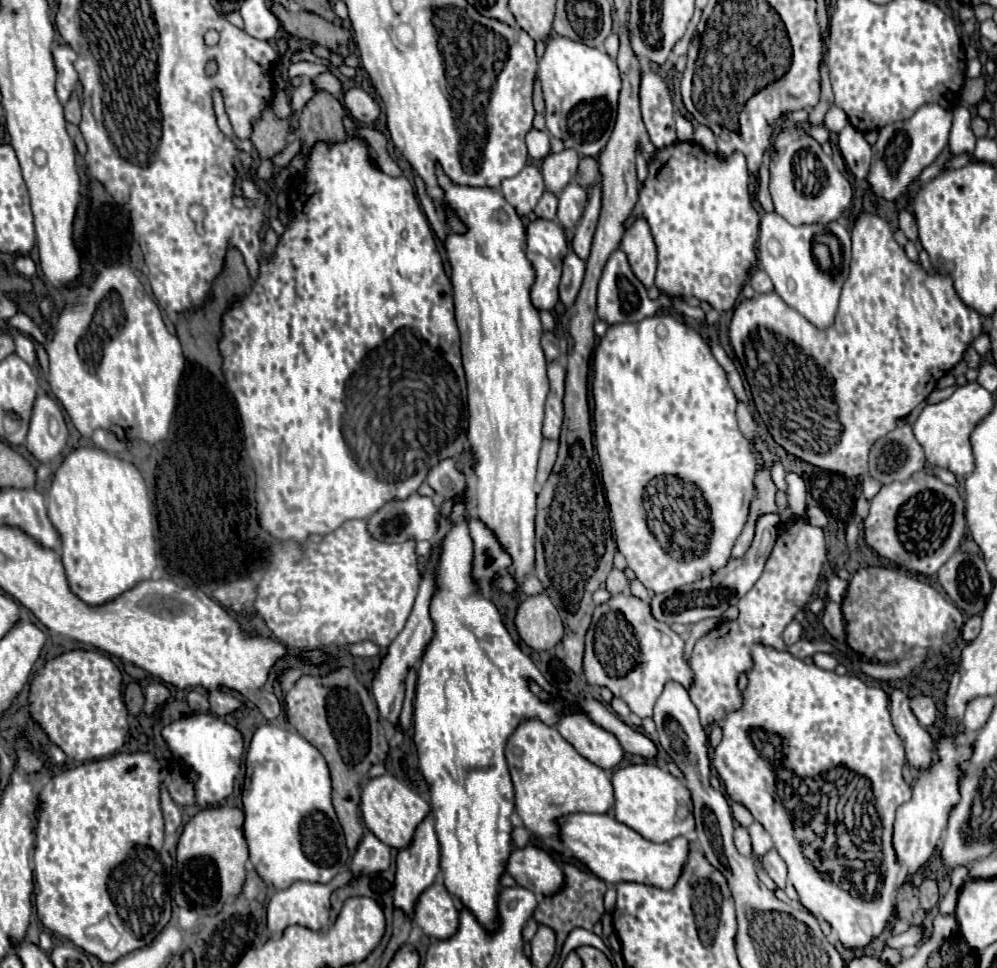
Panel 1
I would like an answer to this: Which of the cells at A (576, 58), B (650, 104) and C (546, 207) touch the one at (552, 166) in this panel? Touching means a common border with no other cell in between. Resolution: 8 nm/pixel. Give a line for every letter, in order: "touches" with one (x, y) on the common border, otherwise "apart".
A: touches (574, 149)
B: apart
C: touches (551, 191)

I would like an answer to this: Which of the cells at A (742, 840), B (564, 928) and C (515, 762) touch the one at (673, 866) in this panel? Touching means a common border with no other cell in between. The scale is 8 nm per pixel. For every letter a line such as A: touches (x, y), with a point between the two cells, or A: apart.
A: apart
B: touches (598, 877)
C: touches (575, 812)

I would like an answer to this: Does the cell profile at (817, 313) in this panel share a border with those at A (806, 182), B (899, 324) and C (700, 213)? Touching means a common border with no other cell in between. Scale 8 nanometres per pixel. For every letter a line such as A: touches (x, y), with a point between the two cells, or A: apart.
A: touches (803, 223)
B: touches (839, 295)
C: touches (757, 240)

